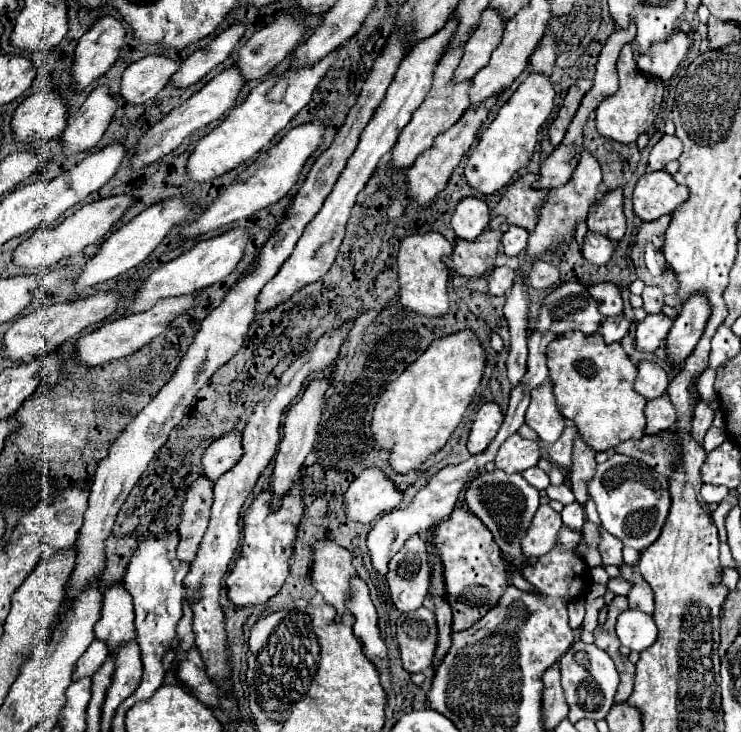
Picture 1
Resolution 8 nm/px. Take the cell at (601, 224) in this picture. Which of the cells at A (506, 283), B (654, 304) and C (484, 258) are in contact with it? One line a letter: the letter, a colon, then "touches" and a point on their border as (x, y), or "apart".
A: apart
B: apart
C: apart

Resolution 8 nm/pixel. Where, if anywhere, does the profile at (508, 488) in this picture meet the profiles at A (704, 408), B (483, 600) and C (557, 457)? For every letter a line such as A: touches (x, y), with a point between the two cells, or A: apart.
A: apart
B: touches (485, 527)
C: apart

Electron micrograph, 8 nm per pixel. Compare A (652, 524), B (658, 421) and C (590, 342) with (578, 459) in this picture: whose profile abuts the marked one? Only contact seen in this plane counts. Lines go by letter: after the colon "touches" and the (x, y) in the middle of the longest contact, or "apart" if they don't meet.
A: touches (589, 480)
B: apart
C: touches (587, 444)

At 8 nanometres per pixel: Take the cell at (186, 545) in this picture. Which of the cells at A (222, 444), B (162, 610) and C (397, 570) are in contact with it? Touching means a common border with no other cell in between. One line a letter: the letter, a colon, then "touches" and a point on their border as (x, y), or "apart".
A: touches (207, 478)
B: touches (176, 549)
C: apart

